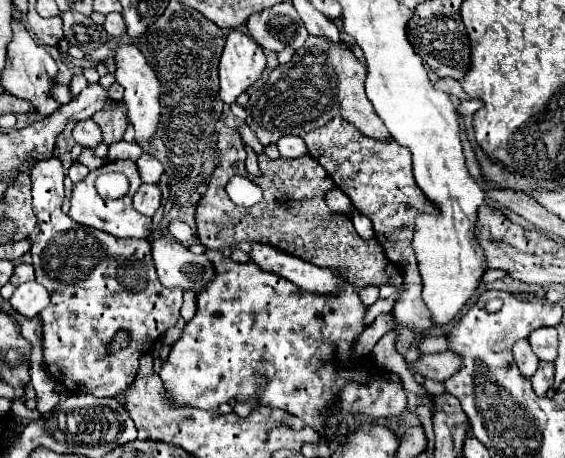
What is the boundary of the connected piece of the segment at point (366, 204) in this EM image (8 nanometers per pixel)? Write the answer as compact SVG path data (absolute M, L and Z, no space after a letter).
M341 117L301 137L309 149L309 155L321 161L329 177L351 199L355 209L371 219L379 245L383 247L389 261L403 273L405 295L397 301L393 309L395 319L409 327L415 327L417 333L421 335L433 323L431 323L431 311L423 305L423 299L419 297L421 275L411 241L415 229L415 217L427 213L431 209L431 203L425 197L425 193L419 189L419 185L413 181L409 149L397 145L395 141L373 141L361 135L357 127L349 125Z

